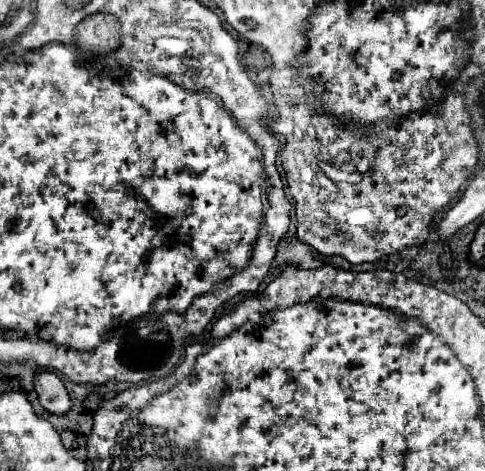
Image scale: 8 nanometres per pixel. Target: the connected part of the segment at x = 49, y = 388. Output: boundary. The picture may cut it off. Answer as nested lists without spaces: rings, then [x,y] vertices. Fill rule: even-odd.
[[[41,373],[35,377],[35,391],[39,395],[39,403],[55,415],[65,415],[71,409],[69,393],[63,381],[55,373]]]

